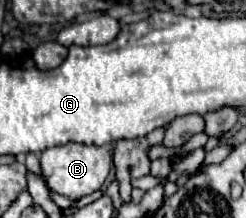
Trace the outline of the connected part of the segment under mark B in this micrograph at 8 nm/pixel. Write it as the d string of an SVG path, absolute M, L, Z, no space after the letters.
M67 143L67 145L45 149L41 153L41 169L43 169L43 177L49 189L53 189L59 195L71 197L71 199L81 199L85 195L91 195L105 183L113 167L111 159L113 155L107 145L95 147L95 145L83 145L83 143Z

